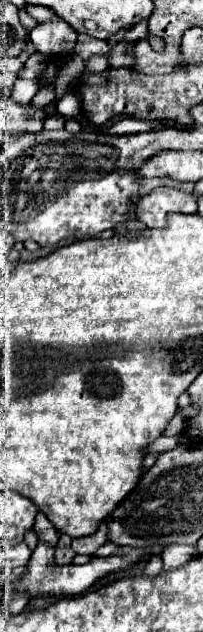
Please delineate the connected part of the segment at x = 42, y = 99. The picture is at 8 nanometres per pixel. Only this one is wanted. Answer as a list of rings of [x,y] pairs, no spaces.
[[[44,87],[44,89],[40,89],[40,91],[34,95],[32,105],[38,107],[38,109],[46,109],[46,105],[50,105],[52,101],[54,101],[54,89]]]

